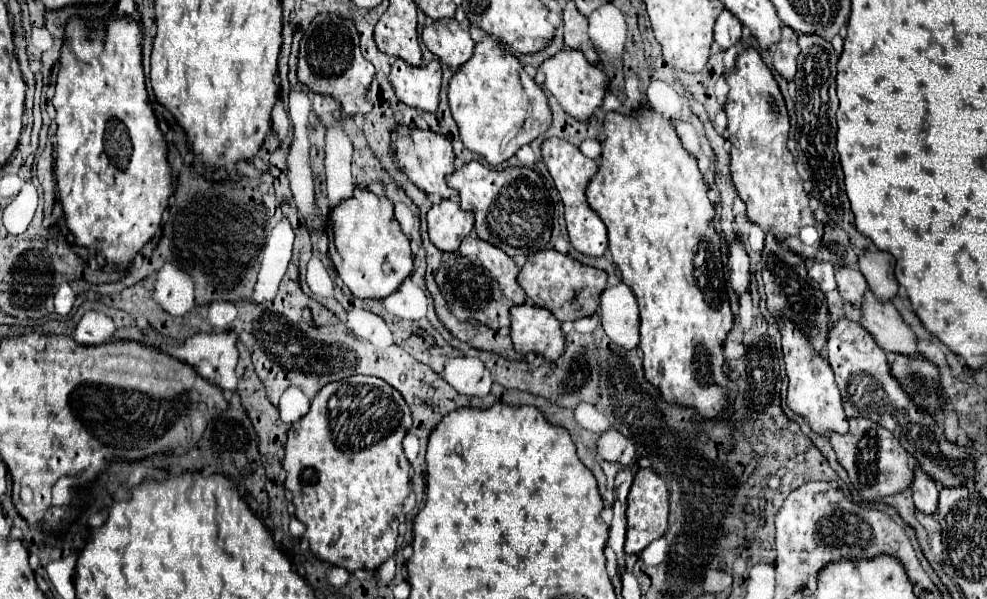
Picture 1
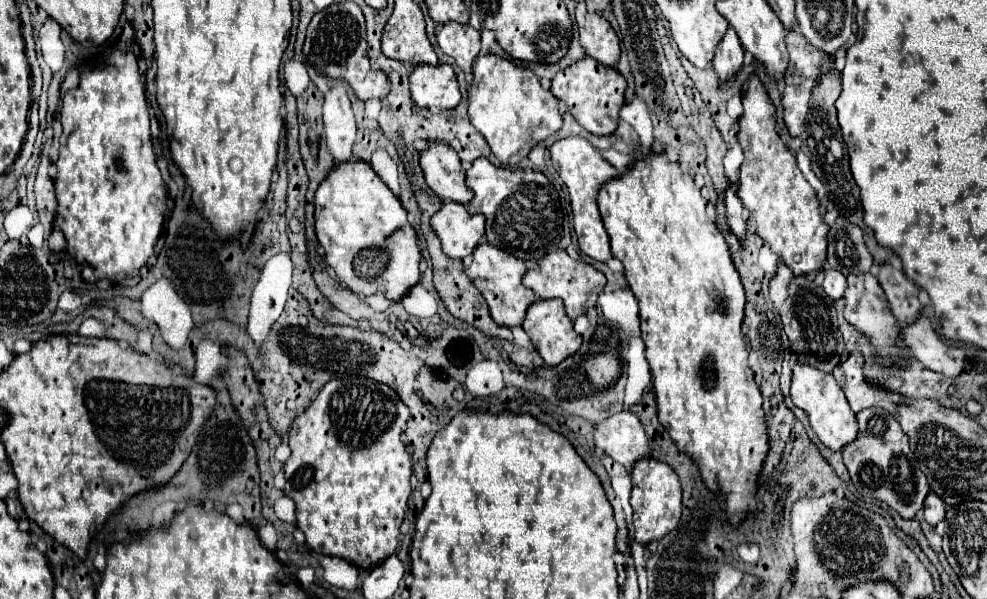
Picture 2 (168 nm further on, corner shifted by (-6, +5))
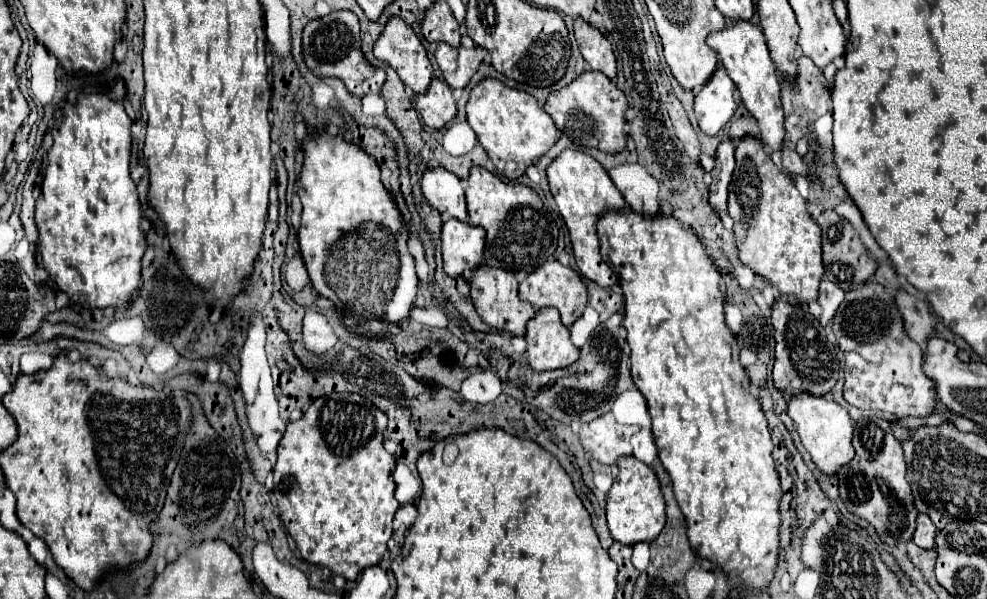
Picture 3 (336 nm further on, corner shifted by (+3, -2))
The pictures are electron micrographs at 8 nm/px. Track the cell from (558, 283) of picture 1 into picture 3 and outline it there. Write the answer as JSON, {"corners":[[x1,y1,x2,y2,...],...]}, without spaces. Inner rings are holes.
{"corners":[[547,261,539,269,535,269,527,279,519,285,519,299,531,303,535,309,555,307,561,313,561,321,565,327,571,327,585,311,587,305,587,285,579,277,579,273,571,267,563,267,559,261]]}

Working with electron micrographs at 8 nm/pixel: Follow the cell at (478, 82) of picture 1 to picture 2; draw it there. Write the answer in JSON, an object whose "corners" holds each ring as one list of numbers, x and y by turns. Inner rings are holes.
{"corners":[[480,54,474,60,472,74,474,78,468,88,468,118,502,164,518,164,536,144,562,126,558,100,552,92,542,88,538,76,530,68,498,54]]}

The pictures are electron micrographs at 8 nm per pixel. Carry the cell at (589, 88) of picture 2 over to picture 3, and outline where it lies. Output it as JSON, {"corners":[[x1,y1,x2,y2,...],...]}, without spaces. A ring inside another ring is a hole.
{"corners":[[585,71,573,83,553,93,545,103,545,111,551,115,557,129,565,133,575,145,595,147,605,153,619,153,627,145,625,133,627,107,629,105,623,91,619,91,615,83,611,83,611,79,607,79,603,73,595,71]]}

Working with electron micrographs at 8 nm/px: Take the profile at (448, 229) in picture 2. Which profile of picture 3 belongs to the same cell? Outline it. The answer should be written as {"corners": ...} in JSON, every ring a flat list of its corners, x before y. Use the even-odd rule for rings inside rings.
{"corners":[[457,219,443,223,441,231,443,245,443,269,451,277,459,277,465,271,475,271,483,263,485,231]]}

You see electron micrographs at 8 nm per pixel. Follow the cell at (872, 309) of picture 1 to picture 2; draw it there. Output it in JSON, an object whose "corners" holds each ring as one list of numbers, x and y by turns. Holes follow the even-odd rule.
{"corners":[[922,314,912,324,900,328,900,340,916,360,934,372,952,378,964,370,964,348,948,346]]}

